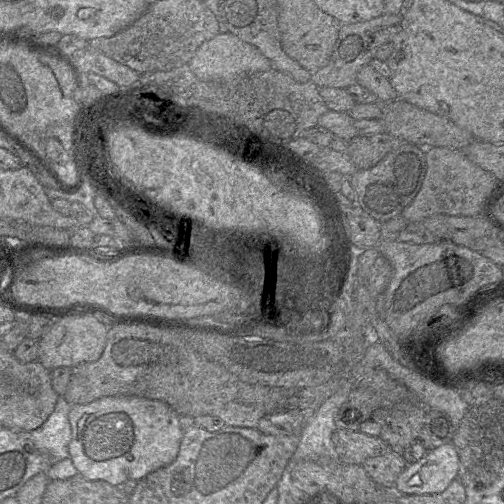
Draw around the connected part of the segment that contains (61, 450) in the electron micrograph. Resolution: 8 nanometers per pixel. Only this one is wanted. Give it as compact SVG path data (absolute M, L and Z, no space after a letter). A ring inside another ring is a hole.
M64 396L57 399L55 408L48 419L30 432L34 446L52 458L52 465L69 457L69 443L72 429L69 421L71 404Z

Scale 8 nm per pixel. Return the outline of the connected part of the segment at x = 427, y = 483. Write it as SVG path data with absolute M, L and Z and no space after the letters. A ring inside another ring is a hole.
M453 443L443 444L415 463L407 464L394 489L408 495L437 494L457 478L459 457Z

